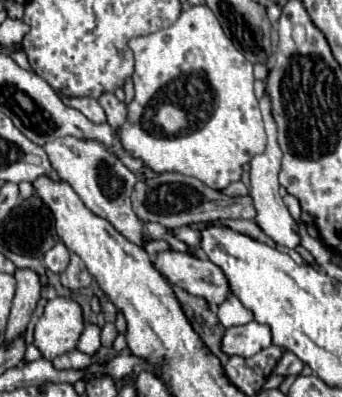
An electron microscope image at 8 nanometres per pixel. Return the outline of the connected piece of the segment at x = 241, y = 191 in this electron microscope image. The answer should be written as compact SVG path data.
M234 181L228 187L224 187L220 193L228 195L228 197L240 197L240 195L248 195L248 187L242 181Z

